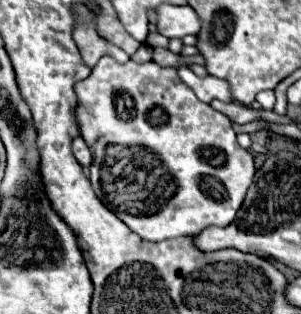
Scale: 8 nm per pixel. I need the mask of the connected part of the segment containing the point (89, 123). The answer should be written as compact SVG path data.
M104 56L88 78L74 84L74 92L78 96L74 120L92 152L92 188L102 204L130 230L144 240L158 242L176 236L194 236L206 226L228 226L234 220L256 172L254 156L238 144L232 122L210 104L200 102L196 94L178 80L176 68L162 68L156 62L136 64L132 60L118 64L110 56Z

